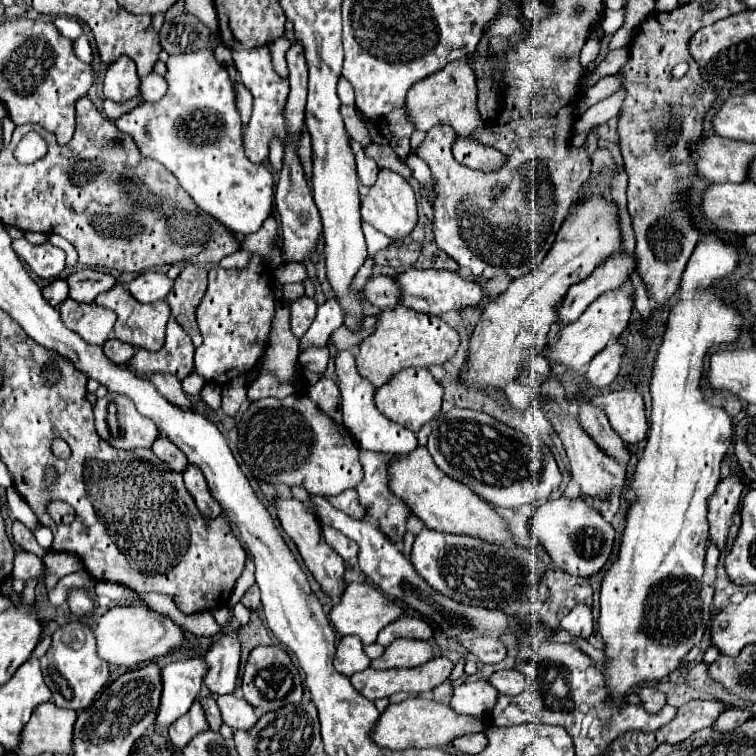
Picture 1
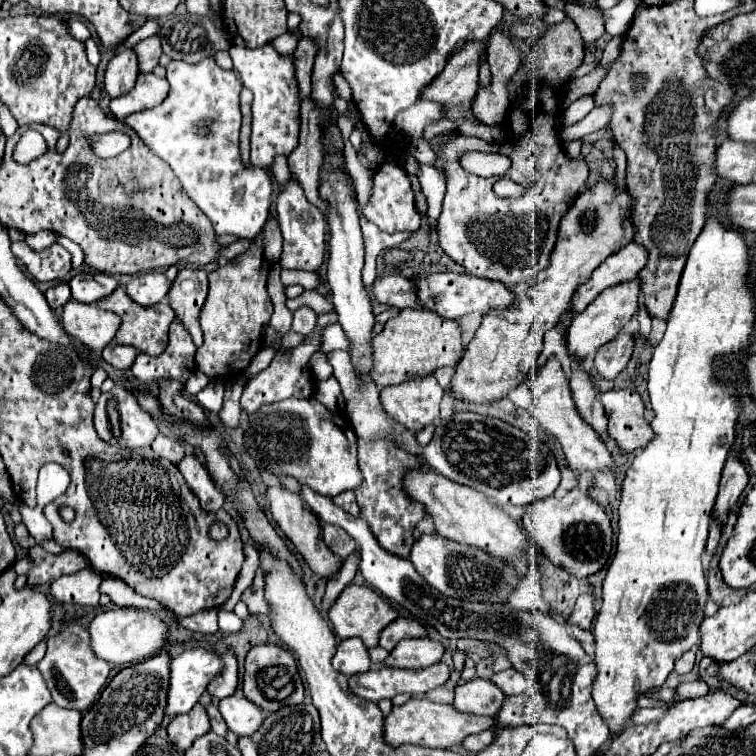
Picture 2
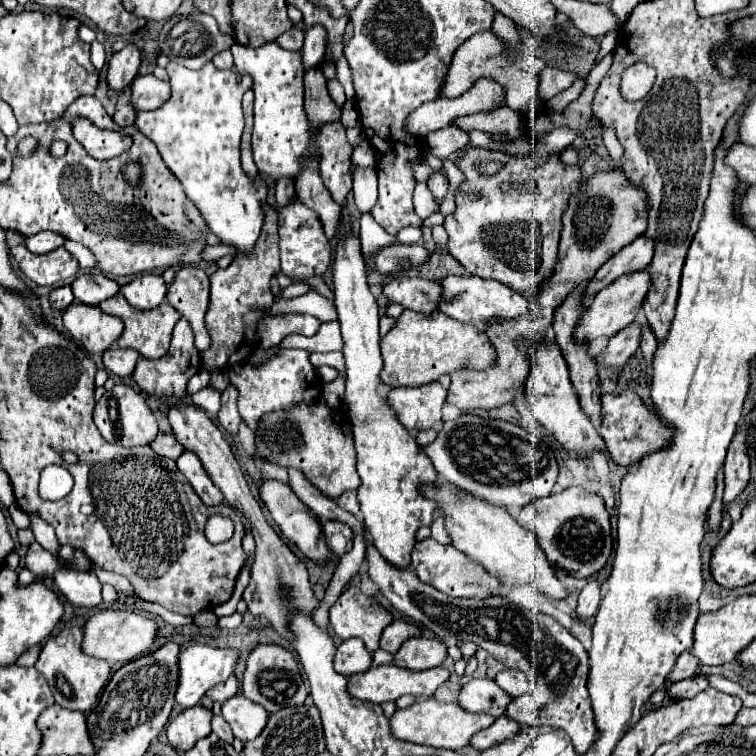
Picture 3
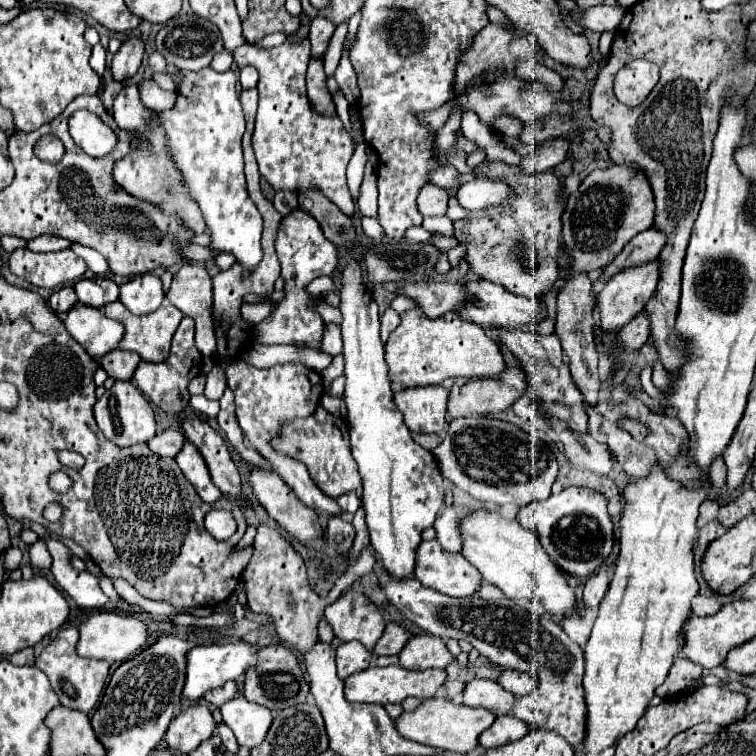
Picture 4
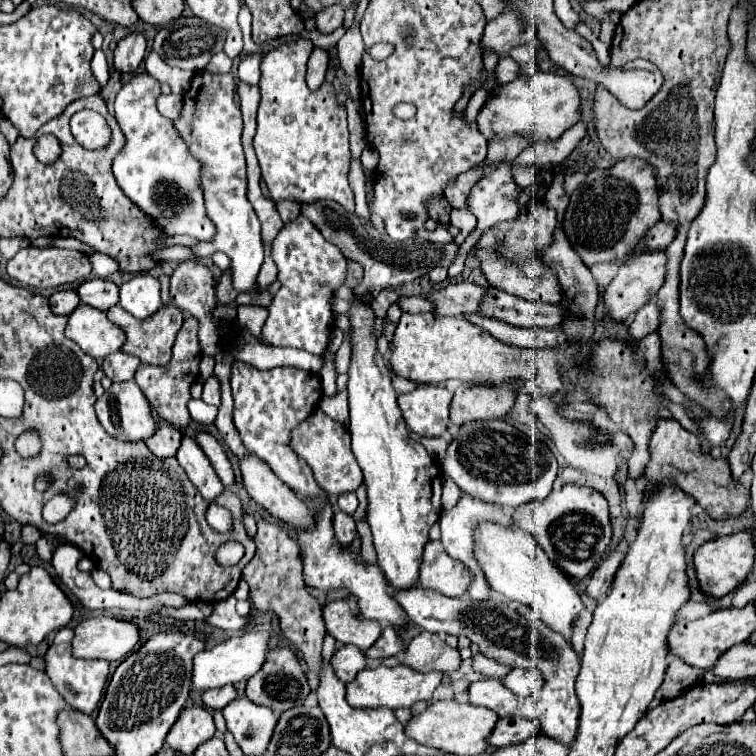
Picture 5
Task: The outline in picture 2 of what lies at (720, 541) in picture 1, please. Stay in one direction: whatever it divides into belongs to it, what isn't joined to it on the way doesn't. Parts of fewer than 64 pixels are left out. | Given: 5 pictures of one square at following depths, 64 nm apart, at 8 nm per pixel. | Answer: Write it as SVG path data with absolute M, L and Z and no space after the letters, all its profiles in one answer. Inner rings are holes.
M730 456L726 460L726 466L722 470L722 480L720 480L720 492L714 504L714 516L724 524L726 522L726 514L728 510L736 504L736 500L740 498L742 490L748 484L748 470L746 466L736 458Z

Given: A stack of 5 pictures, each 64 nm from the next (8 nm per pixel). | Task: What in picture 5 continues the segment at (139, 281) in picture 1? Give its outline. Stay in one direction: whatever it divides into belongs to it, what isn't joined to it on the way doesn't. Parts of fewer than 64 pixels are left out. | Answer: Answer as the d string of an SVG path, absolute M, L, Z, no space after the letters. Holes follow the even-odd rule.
M138 274L120 286L120 306L134 318L144 320L160 306L160 282L150 274Z

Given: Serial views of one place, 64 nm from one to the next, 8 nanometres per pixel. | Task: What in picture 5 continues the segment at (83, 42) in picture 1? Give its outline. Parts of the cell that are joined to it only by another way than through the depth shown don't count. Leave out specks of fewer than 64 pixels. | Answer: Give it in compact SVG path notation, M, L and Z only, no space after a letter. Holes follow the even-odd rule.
M96 50L94 58L92 58L92 72L94 72L96 80L98 80L102 86L106 86L106 82L110 80L110 68L108 68L108 64L106 64L106 56L104 56L102 50Z

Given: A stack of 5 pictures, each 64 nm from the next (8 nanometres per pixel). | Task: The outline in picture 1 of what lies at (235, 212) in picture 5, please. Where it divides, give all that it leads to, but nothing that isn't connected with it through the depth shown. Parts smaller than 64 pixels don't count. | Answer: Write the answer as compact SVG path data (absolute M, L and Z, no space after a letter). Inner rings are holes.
M208 50L170 56L166 66L168 66L166 96L160 102L134 108L132 112L116 120L116 126L134 138L142 156L154 158L160 164L164 164L178 178L180 186L192 196L196 206L210 214L212 218L216 218L228 232L244 236L258 232L264 220L272 214L274 182L270 170L264 164L252 164L244 154L244 148L240 144L242 120L236 108L234 82L230 80L226 68L218 64L214 52Z

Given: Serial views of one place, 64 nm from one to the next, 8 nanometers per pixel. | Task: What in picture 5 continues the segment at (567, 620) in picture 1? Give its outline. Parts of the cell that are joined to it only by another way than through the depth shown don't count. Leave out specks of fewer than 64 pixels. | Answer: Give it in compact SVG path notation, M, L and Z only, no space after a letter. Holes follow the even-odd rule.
M624 536L622 542L620 542L614 550L610 550L608 556L606 556L606 558L598 564L598 568L592 572L590 582L588 582L588 588L586 588L586 592L588 592L592 598L600 600L600 598L606 594L606 590L608 590L614 574L616 574L616 570L620 568L622 560L624 560L626 548L628 548L628 540L626 540L626 536Z

